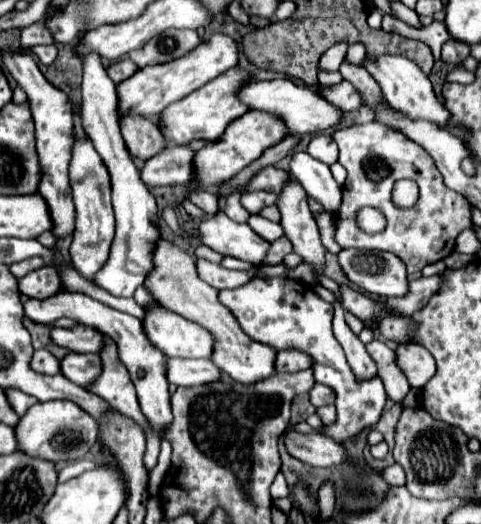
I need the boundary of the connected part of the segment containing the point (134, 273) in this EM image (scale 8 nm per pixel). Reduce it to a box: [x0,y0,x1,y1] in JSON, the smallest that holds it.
[81,53,161,297]

